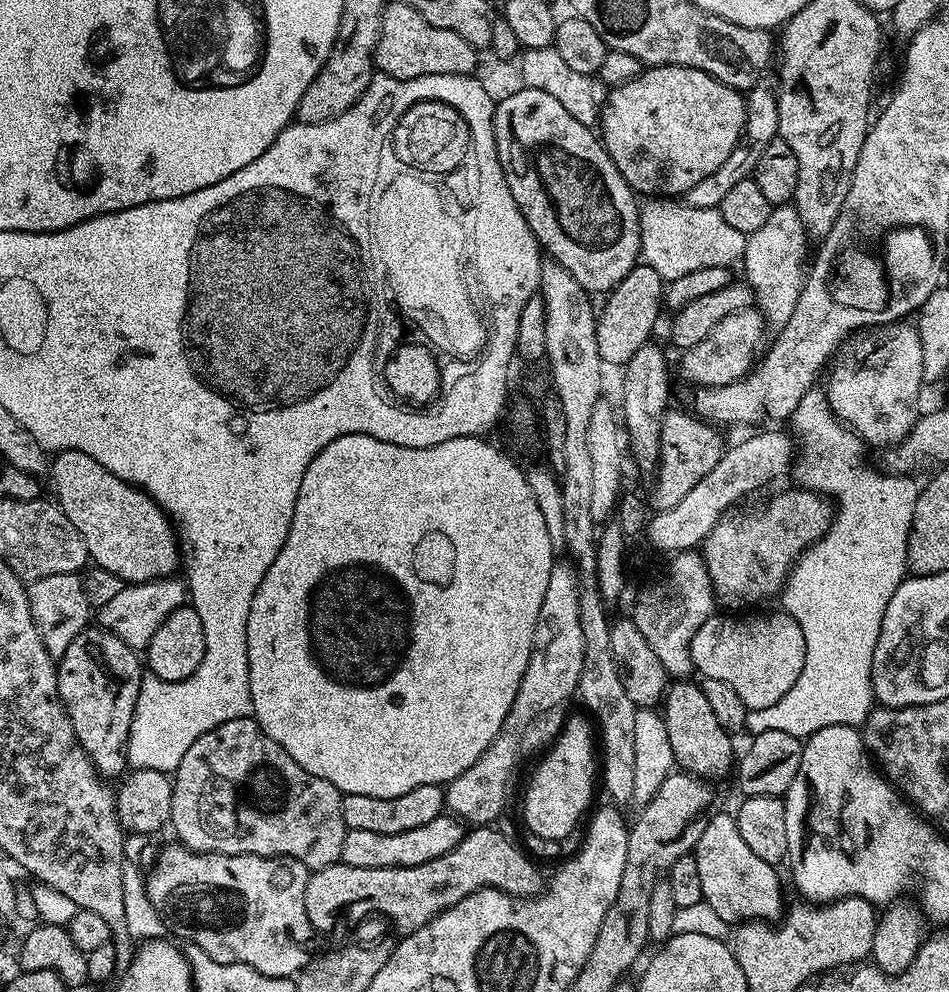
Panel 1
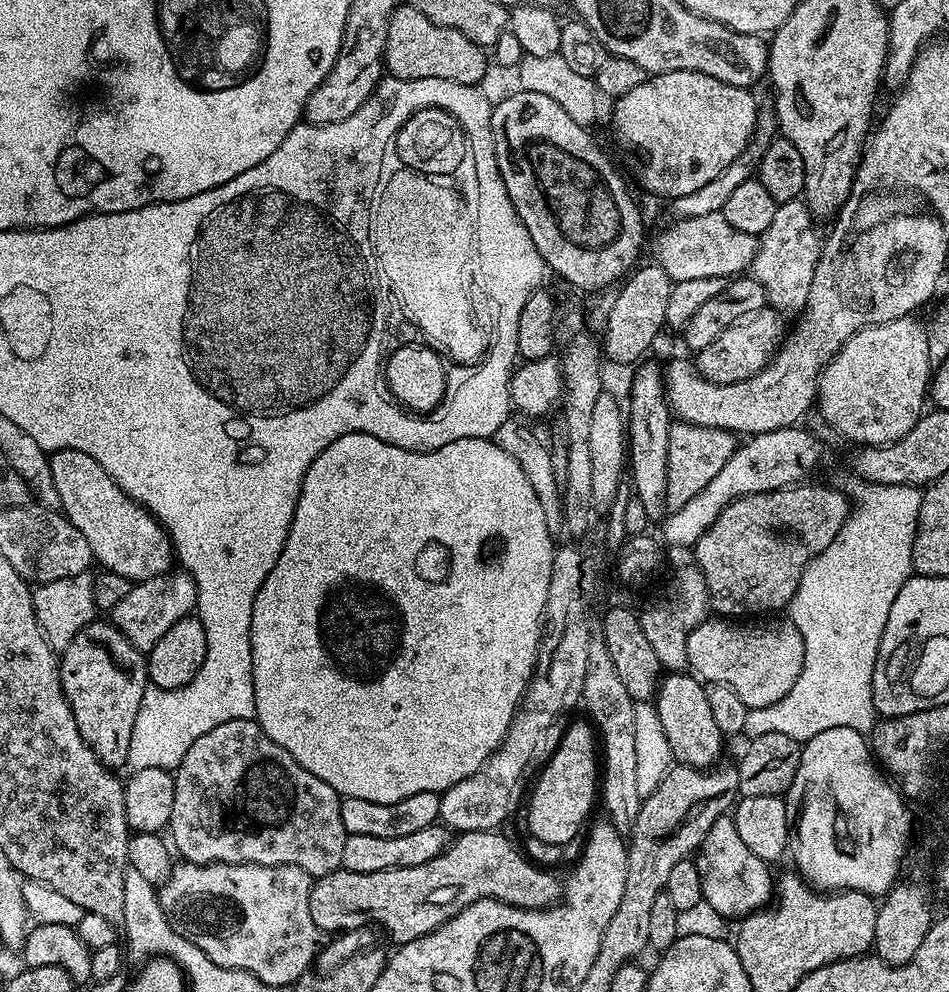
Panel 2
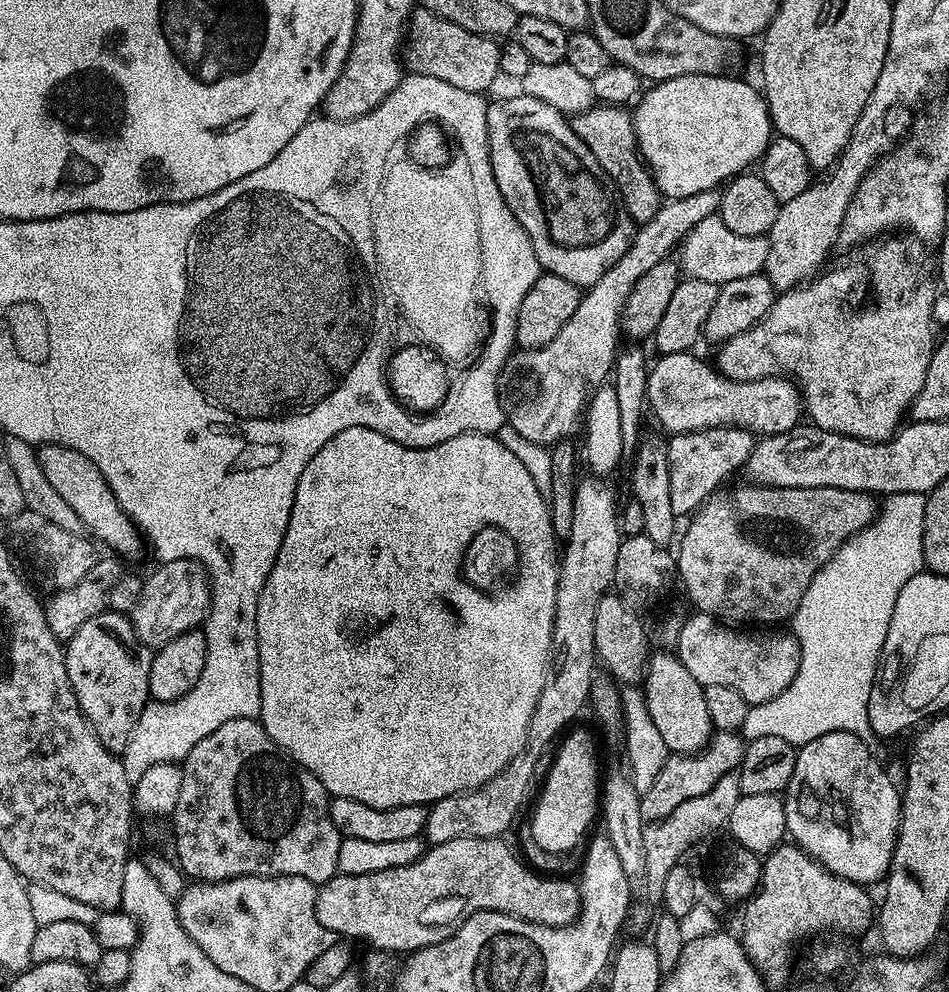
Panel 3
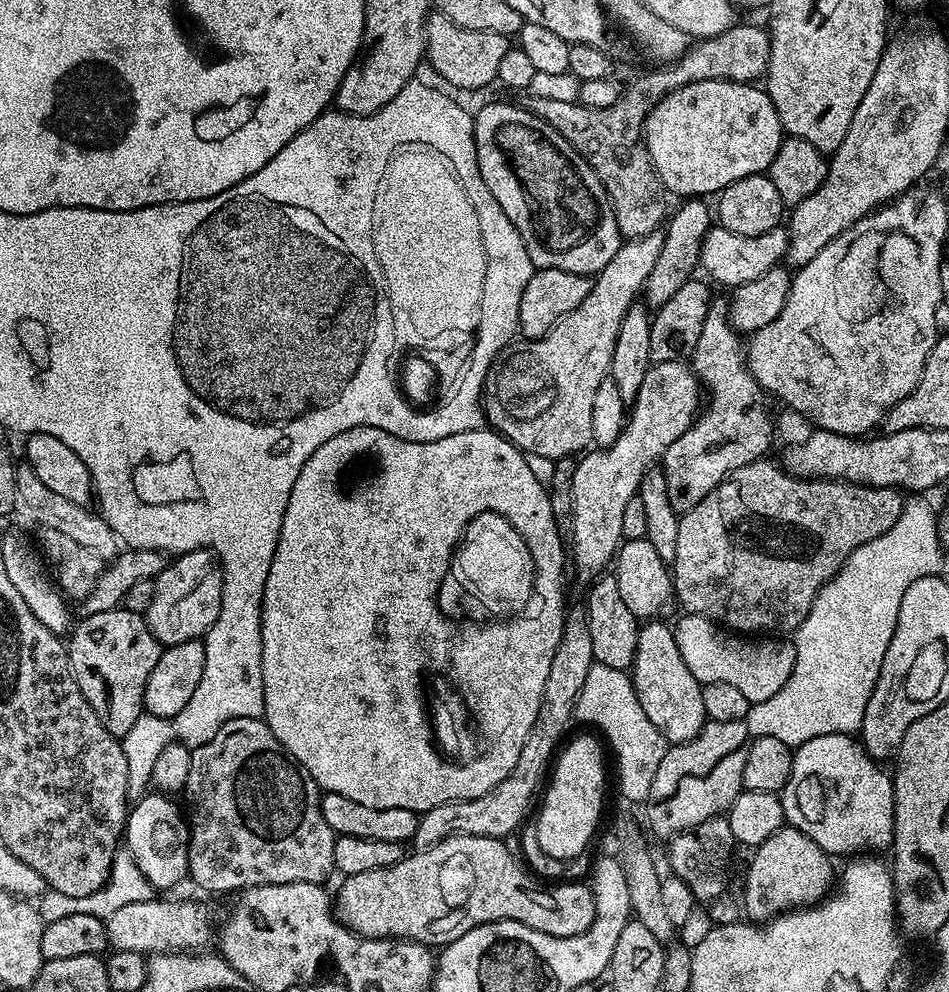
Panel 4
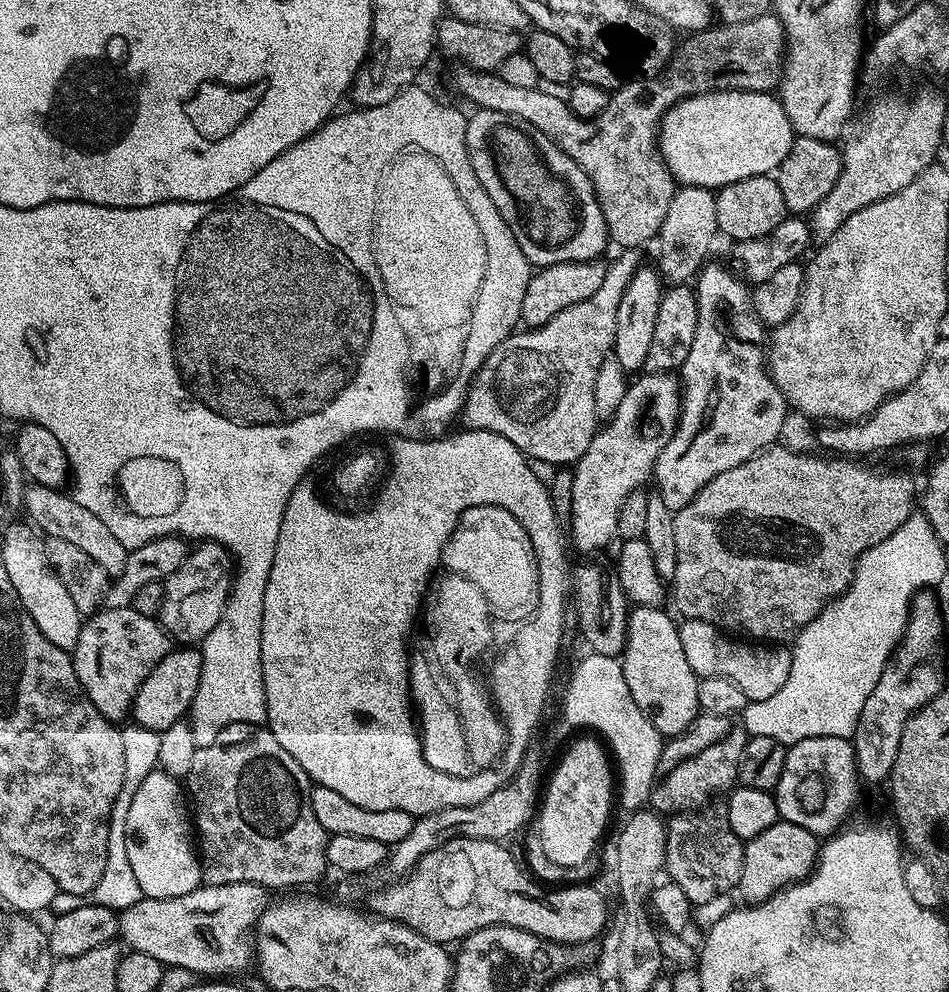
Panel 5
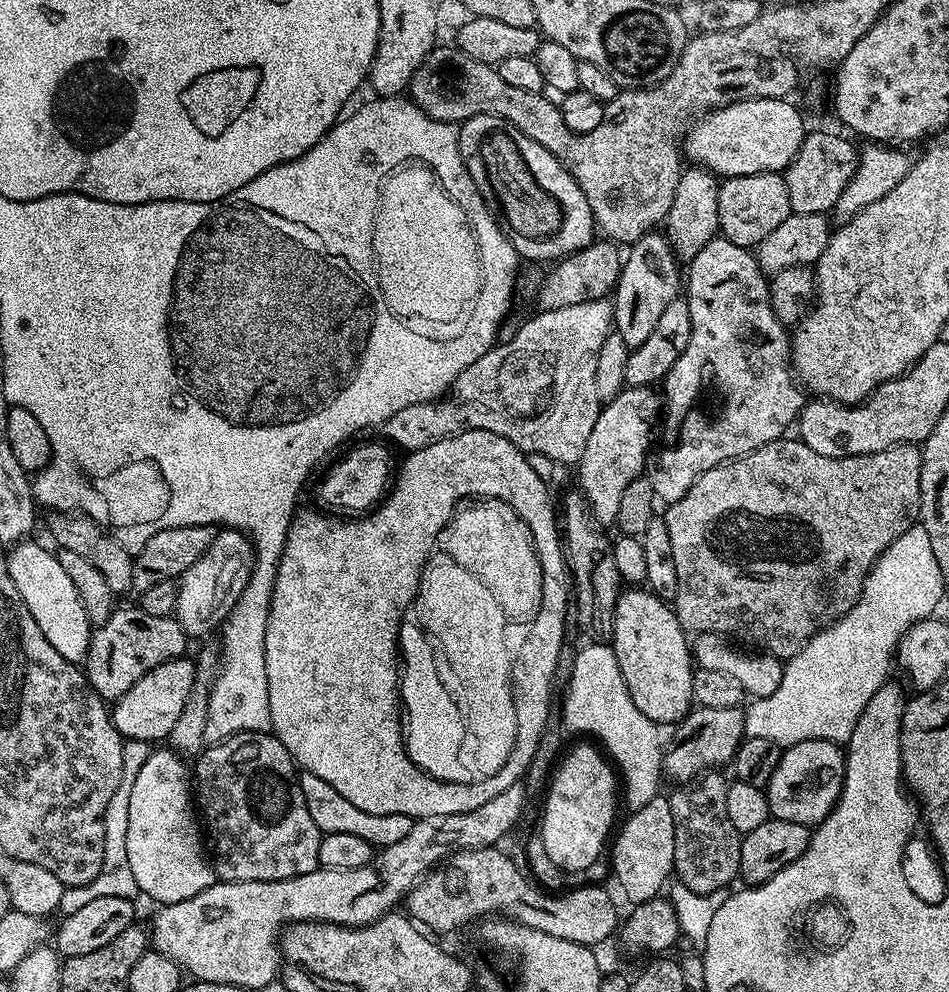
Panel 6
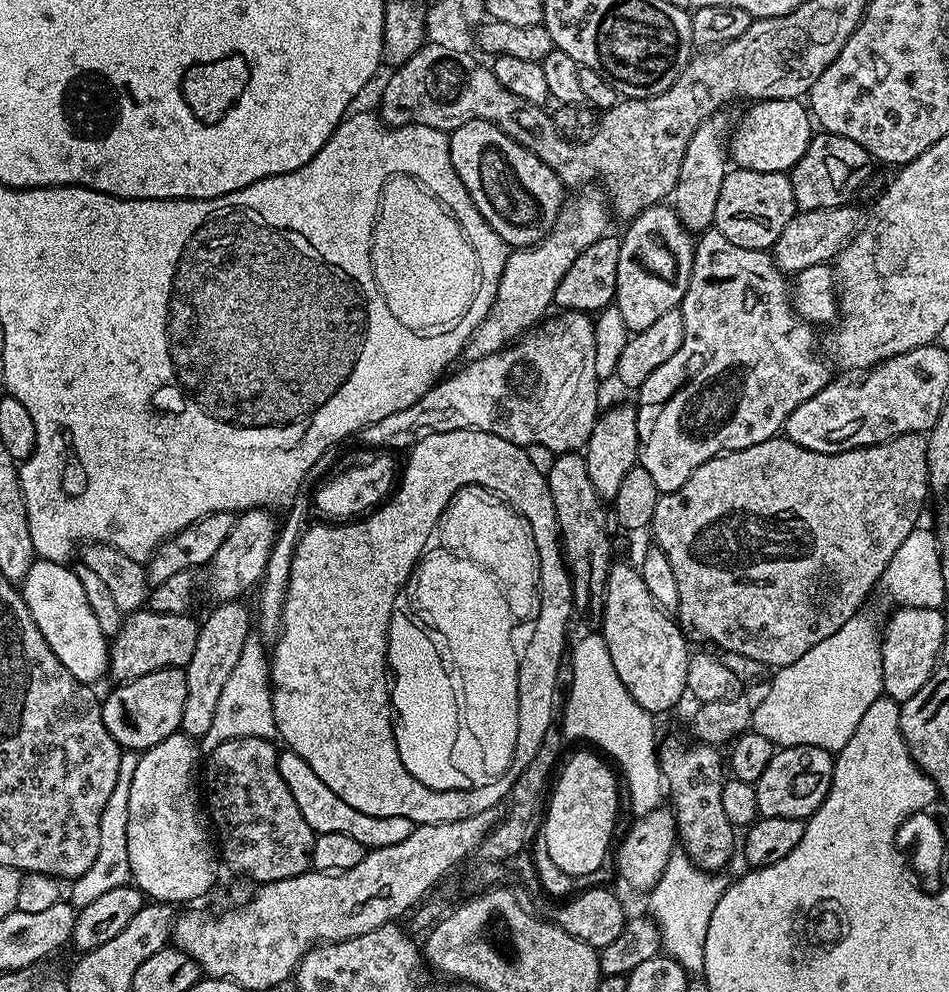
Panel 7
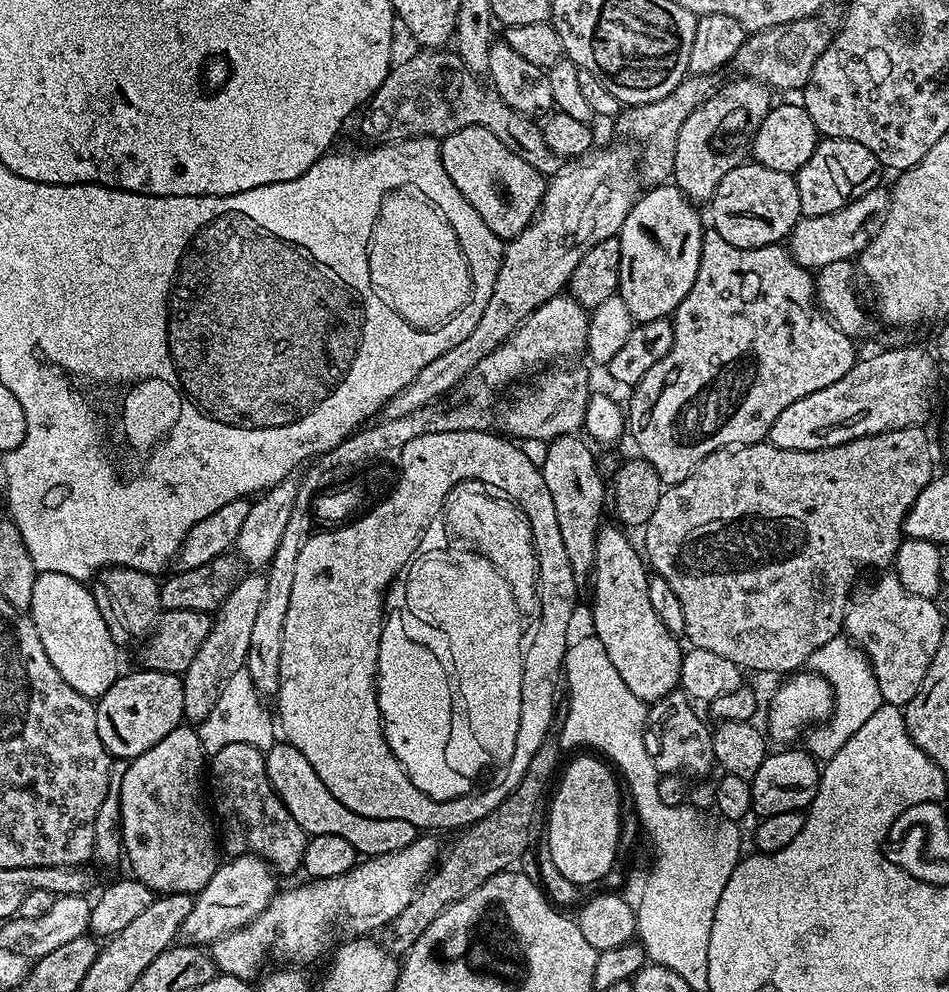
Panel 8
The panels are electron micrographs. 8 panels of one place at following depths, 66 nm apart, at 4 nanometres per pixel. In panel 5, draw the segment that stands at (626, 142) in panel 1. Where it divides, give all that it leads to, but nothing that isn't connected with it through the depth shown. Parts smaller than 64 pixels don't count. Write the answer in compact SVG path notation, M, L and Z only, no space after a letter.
M722 90L687 96L658 125L660 153L680 186L719 190L742 178L767 176L790 154L794 133L786 110L772 92Z

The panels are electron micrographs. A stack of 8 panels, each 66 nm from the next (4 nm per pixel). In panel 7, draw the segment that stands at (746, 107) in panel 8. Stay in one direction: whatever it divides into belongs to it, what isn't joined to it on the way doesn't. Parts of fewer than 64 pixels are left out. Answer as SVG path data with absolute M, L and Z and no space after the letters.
M724 110L718 111L693 127L686 154L682 158L682 170L678 170L676 189L670 197L670 204L676 209L677 218L692 234L706 232L716 223L714 210L718 206L718 194L722 190L726 165L730 160L726 151L726 141L730 136L730 120L728 124L726 113Z

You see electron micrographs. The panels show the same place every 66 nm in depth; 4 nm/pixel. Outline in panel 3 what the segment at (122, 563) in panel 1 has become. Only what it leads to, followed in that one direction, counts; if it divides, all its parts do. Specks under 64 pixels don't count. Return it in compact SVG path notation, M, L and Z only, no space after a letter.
M42 444L36 448L36 457L46 473L46 478L54 490L65 500L68 505L74 506L74 514L78 514L81 525L88 528L87 535L93 541L102 543L108 547L109 553L132 560L140 551L145 551L146 544L142 539L139 528L132 519L120 509L114 494L107 482L102 478L98 466L86 458L84 452L70 450L70 446L61 444Z

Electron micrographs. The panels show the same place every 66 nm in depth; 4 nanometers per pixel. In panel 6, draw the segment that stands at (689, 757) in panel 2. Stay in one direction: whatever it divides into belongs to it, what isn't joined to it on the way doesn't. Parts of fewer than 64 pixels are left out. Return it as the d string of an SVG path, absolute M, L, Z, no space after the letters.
M640 586L621 591L614 610L610 643L618 658L618 670L622 670L626 690L630 690L630 698L634 698L634 706L657 726L679 725L694 704L694 661L689 637L678 622L673 605Z

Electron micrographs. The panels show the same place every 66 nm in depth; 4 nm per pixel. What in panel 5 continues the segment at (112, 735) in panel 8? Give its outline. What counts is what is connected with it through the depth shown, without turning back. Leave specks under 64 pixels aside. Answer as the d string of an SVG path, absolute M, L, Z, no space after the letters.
M176 646L172 651L150 670L146 682L138 690L132 703L131 719L143 728L155 732L165 732L174 722L185 719L189 715L194 694L198 690L198 682L202 678L202 654L196 646Z

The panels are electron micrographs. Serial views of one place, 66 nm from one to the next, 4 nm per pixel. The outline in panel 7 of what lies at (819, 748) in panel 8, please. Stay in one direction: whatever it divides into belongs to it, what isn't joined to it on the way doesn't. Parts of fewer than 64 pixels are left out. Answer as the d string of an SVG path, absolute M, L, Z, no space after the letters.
M857 614L854 618L850 618L850 622L846 622L846 626L842 626L842 630L838 630L834 634L830 634L830 638L826 638L823 642L818 642L818 646L814 646L811 650L806 650L806 654L802 654L802 658L798 658L798 662L790 662L790 666L775 669L772 685L768 688L768 693L759 701L755 701L752 709L751 731L762 734L762 738L766 738L772 745L780 748L789 748L790 746L818 746L822 750L833 754L840 752L842 746L846 746L846 742L850 742L854 730L858 730L858 722L862 722L862 714L866 714L866 710L870 710L870 706L874 706L876 700L881 699L884 691L884 675L882 674L882 650L880 649L880 638L882 632L872 620L867 620L864 614Z

